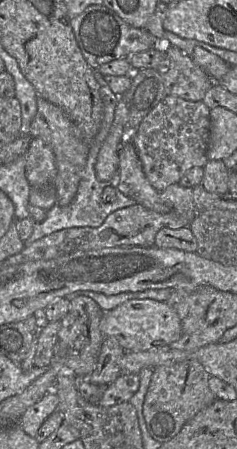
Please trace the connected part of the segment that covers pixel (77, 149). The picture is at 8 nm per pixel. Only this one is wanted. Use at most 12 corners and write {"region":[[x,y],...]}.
{"region":[[39,97],[32,138],[53,150],[56,204],[77,193],[89,145],[59,107]]}

